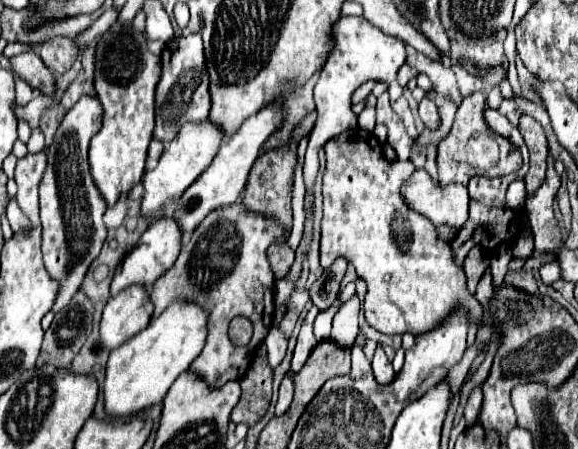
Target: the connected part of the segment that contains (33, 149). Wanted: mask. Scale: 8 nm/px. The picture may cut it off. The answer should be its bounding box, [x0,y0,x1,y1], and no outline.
[27,128,45,154]

